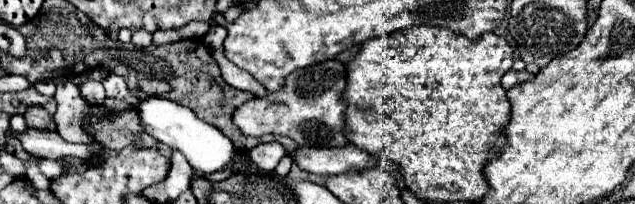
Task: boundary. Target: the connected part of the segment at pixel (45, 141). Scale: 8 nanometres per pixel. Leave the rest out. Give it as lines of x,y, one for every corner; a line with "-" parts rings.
28,129
24,133
16,133
16,137
20,139
24,151
32,157
46,157
46,159
62,159
62,157
78,157
82,161
90,161
92,157
92,149
90,145
74,145
74,143
66,143
64,139
60,139
58,131
50,131
50,129

